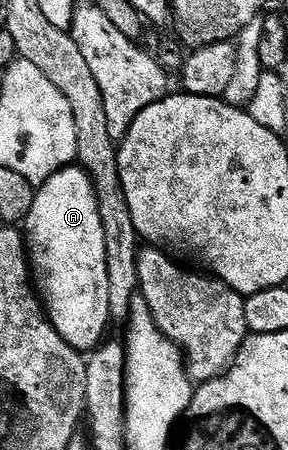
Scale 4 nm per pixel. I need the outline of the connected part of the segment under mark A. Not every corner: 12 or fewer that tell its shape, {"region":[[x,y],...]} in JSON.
{"region":[[61,169],[23,222],[49,322],[106,340],[107,243],[93,180]]}

